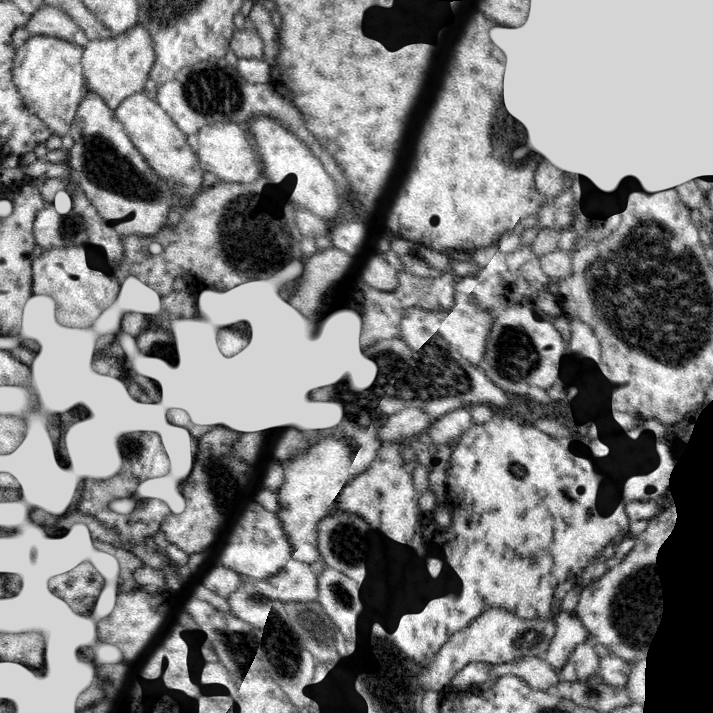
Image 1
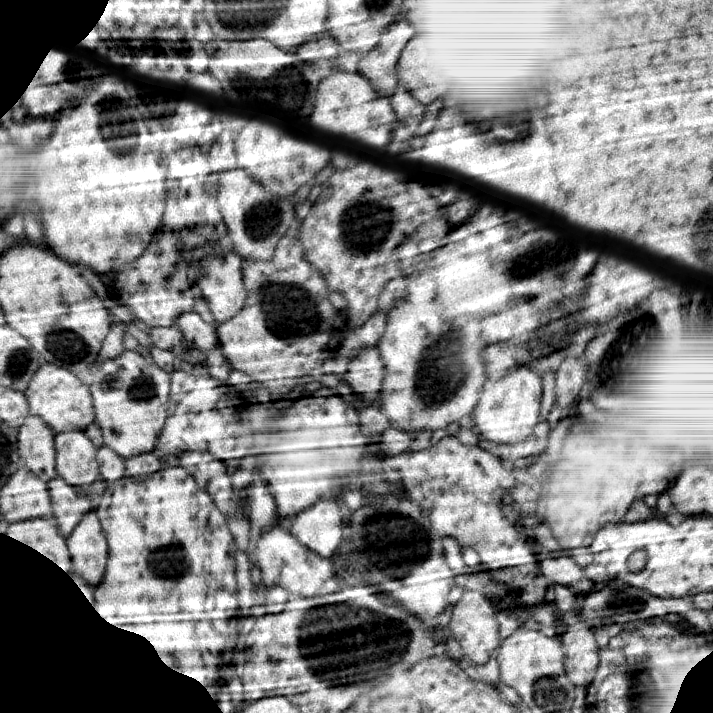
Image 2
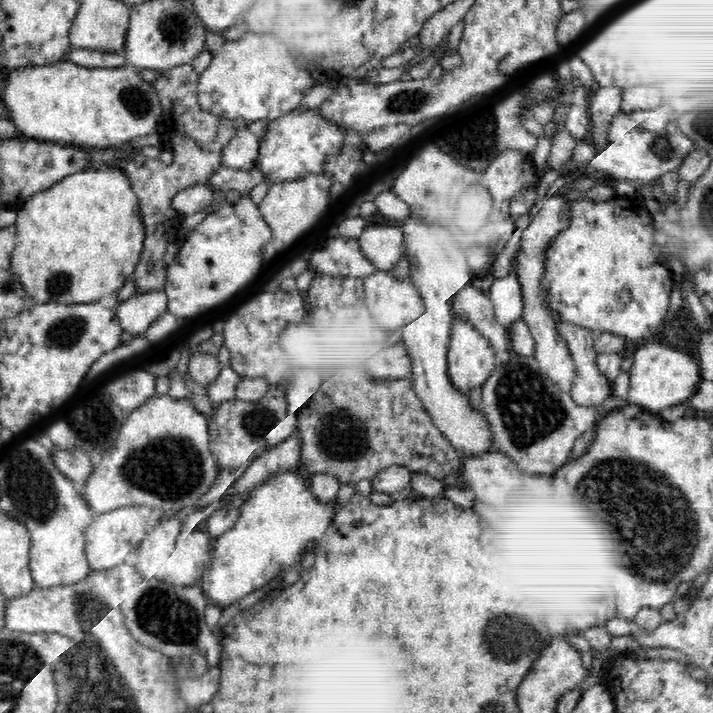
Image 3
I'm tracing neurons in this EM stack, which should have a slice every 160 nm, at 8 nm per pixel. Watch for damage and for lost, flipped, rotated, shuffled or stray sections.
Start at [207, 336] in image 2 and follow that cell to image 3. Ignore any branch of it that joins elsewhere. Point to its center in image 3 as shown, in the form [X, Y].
[189, 201]

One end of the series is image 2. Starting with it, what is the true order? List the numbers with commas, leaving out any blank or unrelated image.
2, 3, 1

